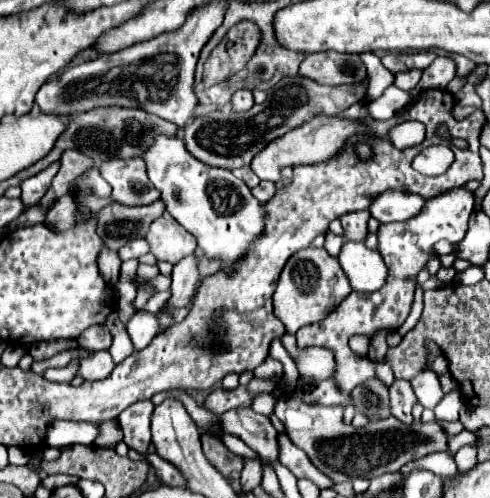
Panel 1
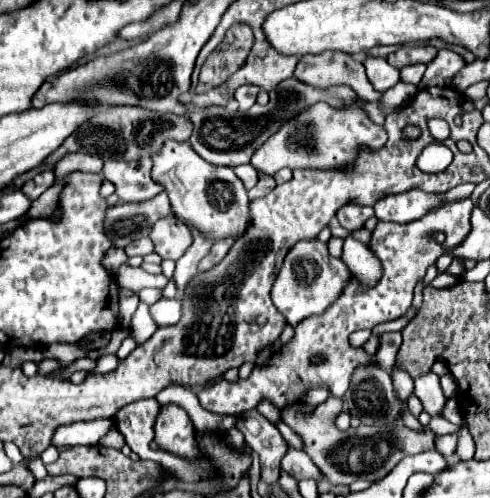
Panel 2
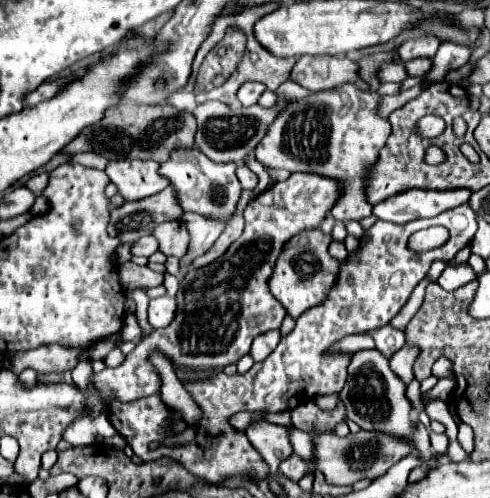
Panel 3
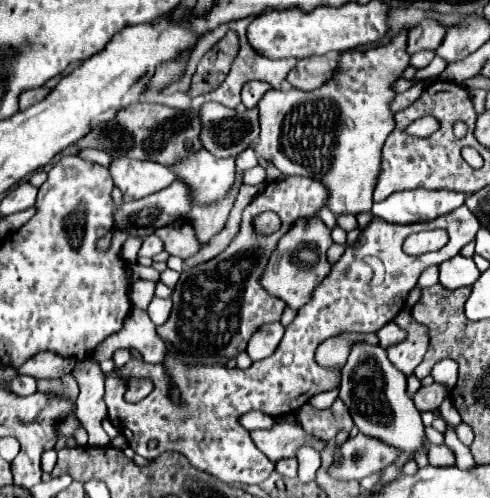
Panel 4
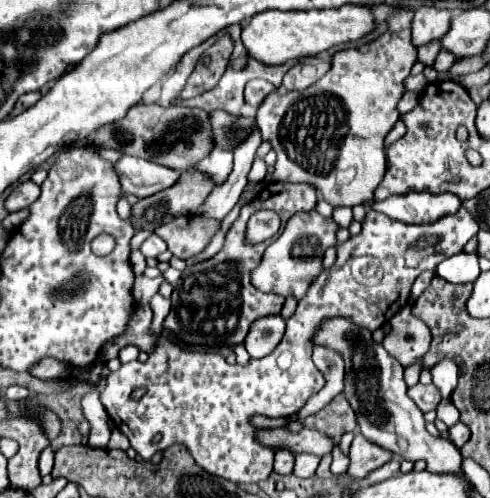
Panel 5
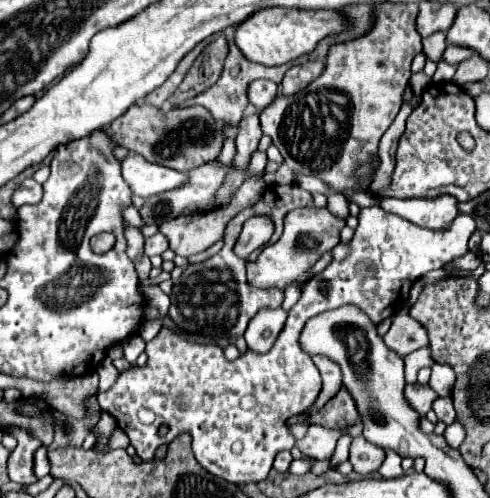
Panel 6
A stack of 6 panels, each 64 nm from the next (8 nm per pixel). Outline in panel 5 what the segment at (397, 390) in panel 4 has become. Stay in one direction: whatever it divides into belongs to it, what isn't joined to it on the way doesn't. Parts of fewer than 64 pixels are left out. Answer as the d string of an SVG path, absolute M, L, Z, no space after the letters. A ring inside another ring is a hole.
M336 316L320 324L320 328L314 332L312 344L326 346L342 356L346 364L344 396L358 416L360 432L368 440L380 444L384 450L404 460L426 460L426 470L432 474L464 476L460 450L452 446L452 442L444 436L432 436L424 430L424 416L406 394L402 364L398 360L392 360L384 346L372 340L372 332L368 328L358 326L350 318Z

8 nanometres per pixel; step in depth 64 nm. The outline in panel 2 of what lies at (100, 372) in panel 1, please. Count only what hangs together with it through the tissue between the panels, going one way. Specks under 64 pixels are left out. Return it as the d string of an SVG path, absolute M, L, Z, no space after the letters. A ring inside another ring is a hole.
M102 354L96 362L98 362L96 372L110 372L110 370L114 370L118 366L120 358L116 354Z

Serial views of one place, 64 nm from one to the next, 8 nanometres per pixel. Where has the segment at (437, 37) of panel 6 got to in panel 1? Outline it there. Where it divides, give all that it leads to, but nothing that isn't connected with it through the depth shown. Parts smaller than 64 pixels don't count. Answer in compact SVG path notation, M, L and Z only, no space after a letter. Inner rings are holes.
M412 68L412 70L406 70L406 72L398 72L396 80L394 80L394 86L402 88L402 90L412 90L418 84L420 76L422 76L422 70L418 70L418 68Z

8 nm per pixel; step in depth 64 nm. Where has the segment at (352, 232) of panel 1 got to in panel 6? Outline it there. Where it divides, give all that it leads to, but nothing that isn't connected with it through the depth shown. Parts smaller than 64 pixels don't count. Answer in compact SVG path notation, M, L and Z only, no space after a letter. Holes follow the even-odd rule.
M376 4L372 12L372 28L364 36L344 44L332 44L326 56L324 72L312 84L308 84L308 88L296 96L278 96L272 106L260 112L262 132L272 138L272 144L286 160L274 174L268 176L272 184L292 184L294 170L318 176L332 188L332 192L346 188L364 190L370 184L356 180L354 168L360 162L378 160L378 142L400 110L404 86L412 76L410 62L422 50L422 38L416 30L416 16L418 4Z

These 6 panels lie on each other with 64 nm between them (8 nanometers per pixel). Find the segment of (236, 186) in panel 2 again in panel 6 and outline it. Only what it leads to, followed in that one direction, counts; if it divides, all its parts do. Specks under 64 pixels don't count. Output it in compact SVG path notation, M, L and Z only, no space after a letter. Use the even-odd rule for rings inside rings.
M226 138L224 148L222 148L218 160L220 160L220 162L232 162L234 156L236 156L236 144L234 144L234 138Z

